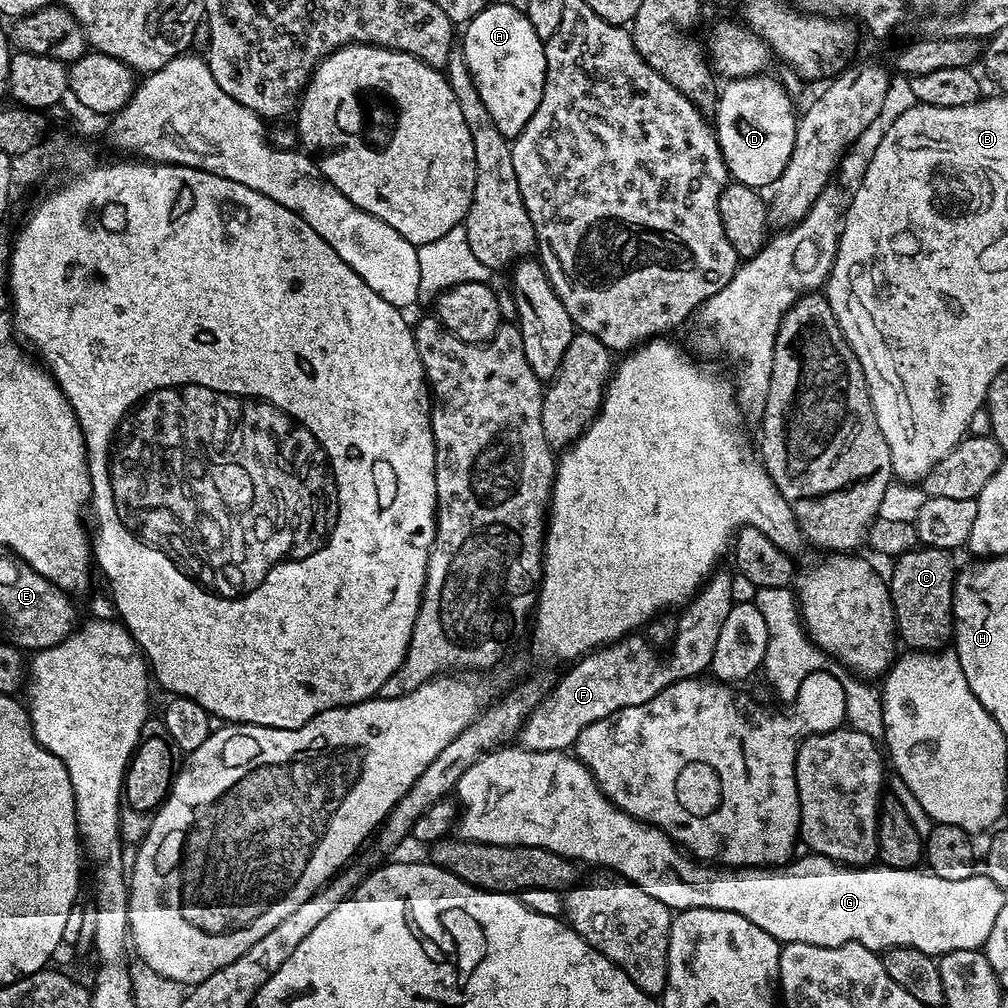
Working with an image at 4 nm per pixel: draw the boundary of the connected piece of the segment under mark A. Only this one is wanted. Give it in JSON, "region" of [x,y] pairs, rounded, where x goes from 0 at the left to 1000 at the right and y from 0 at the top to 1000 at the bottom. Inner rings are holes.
{"region":[[[486,2],[465,24],[459,25],[460,61],[470,77],[474,97],[482,101],[490,125],[498,133],[511,137],[518,133],[522,121],[530,117],[534,101],[538,101],[538,89],[542,77],[541,41],[530,34],[526,18],[515,7],[508,4]]]}

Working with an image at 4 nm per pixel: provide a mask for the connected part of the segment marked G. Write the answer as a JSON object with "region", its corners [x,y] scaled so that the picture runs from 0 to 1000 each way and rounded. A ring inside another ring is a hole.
{"region":[[[497,740],[479,747],[476,754],[466,759],[458,772],[454,772],[450,790],[454,795],[454,829],[457,833],[534,839],[563,849],[568,855],[580,853],[583,857],[600,857],[611,864],[608,866],[612,870],[632,877],[645,887],[645,891],[653,891],[653,895],[662,901],[703,901],[736,907],[736,911],[760,923],[760,927],[774,934],[775,938],[788,935],[804,938],[854,937],[870,946],[876,946],[883,940],[906,940],[932,950],[946,942],[975,941],[982,923],[986,923],[986,911],[990,911],[990,903],[994,903],[998,895],[997,885],[975,867],[954,871],[954,875],[942,875],[916,864],[913,866],[909,861],[843,861],[809,847],[798,847],[795,853],[787,852],[777,858],[776,863],[727,863],[703,859],[676,844],[655,821],[630,813],[617,803],[610,802],[591,779],[591,773],[582,760],[563,745],[531,746],[515,740]]]}

